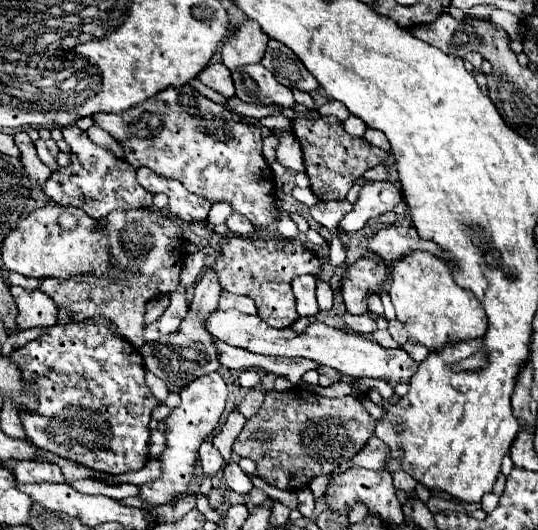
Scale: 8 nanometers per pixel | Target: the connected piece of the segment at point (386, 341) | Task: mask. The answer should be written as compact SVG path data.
M374 330L372 332L372 338L378 342L378 344L382 344L384 348L400 348L400 344L396 342L396 340L392 340L392 336L386 332L386 330Z

